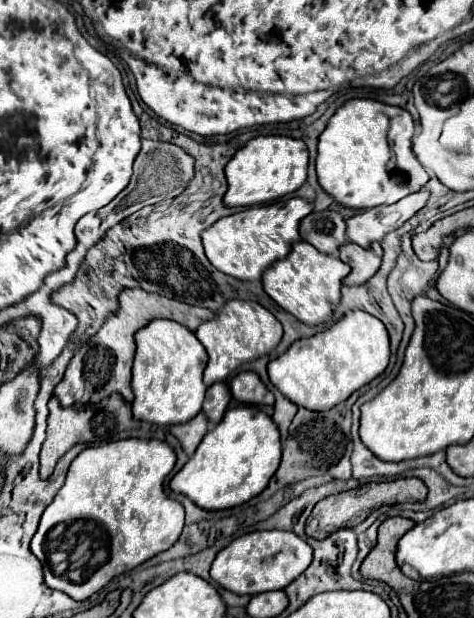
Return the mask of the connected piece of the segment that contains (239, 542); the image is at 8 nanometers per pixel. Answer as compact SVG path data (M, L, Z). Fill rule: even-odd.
M253 531L231 541L221 549L211 565L211 577L237 595L257 595L273 589L285 589L313 561L313 549L293 531Z

